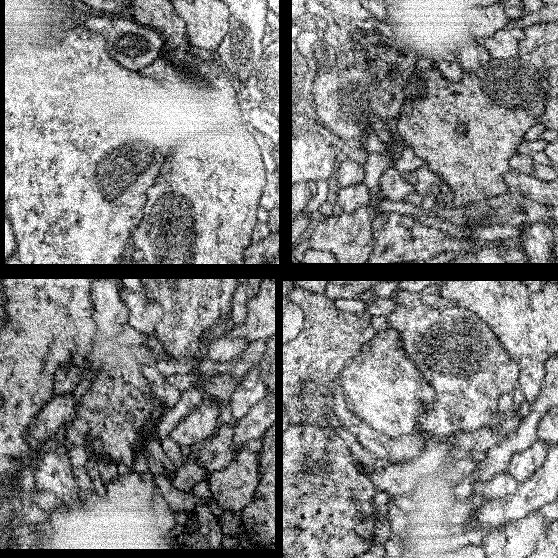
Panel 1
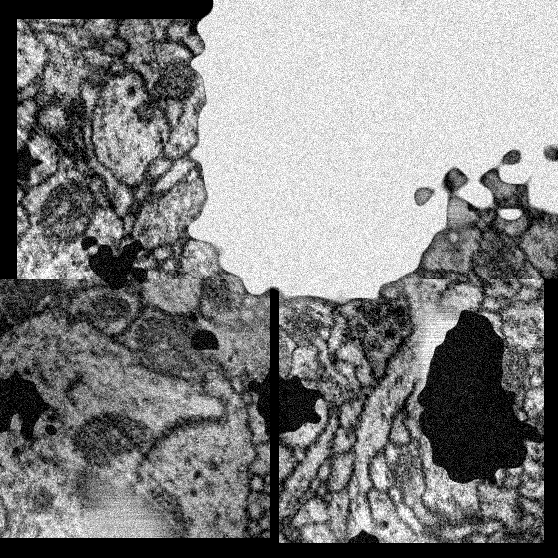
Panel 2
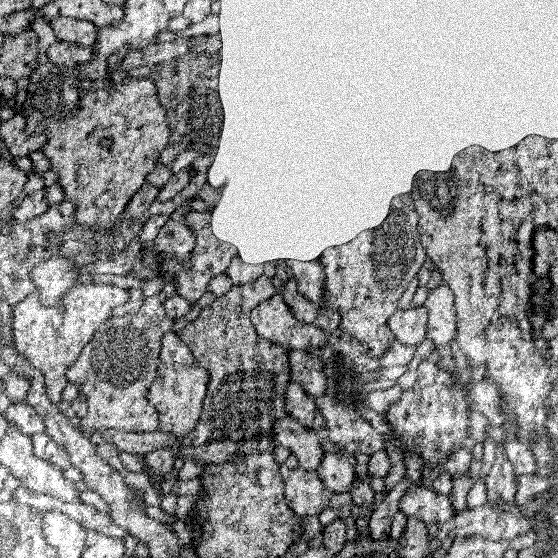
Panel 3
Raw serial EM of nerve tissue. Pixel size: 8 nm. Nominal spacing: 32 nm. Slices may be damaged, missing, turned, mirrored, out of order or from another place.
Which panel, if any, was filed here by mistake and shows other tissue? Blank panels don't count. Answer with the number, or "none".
none

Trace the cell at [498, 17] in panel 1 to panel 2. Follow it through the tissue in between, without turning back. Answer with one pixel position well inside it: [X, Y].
[461, 299]

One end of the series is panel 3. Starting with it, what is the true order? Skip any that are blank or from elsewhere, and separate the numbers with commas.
3, 1, 2

